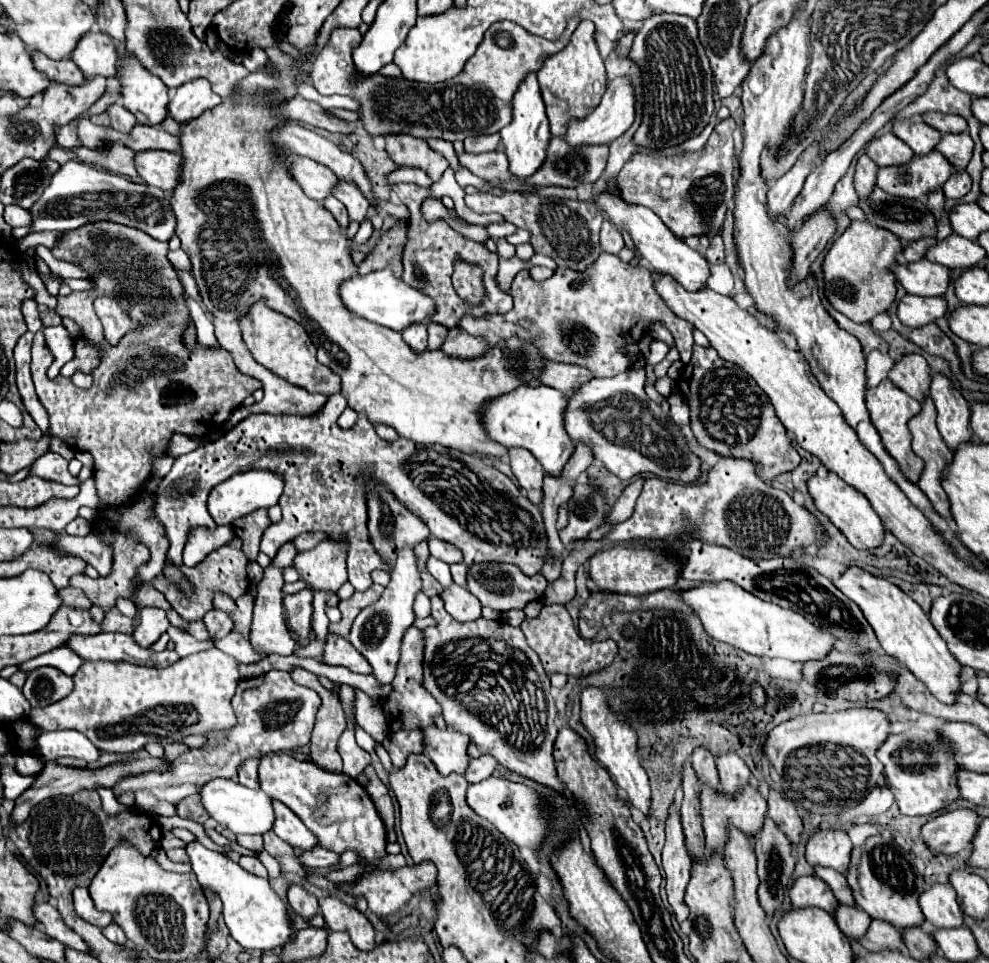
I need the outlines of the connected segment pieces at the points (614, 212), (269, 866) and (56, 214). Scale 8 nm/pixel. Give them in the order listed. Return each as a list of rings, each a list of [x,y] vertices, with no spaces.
[[[602,192],[598,196],[594,196],[594,202],[596,206],[610,218],[610,222],[614,226],[618,226],[620,230],[626,228],[630,230],[632,234],[632,240],[640,252],[642,258],[648,260],[648,264],[658,272],[658,274],[668,274],[672,276],[678,284],[682,284],[686,290],[690,292],[696,292],[696,290],[702,290],[706,288],[706,280],[710,276],[710,264],[708,260],[692,250],[690,246],[686,246],[678,236],[674,236],[666,224],[662,220],[658,220],[658,216],[650,210],[650,208],[644,208],[644,206],[632,206],[632,204],[626,204],[622,198],[616,198],[608,192]]]
[[[260,850],[260,852],[256,852],[256,856],[258,856],[258,860],[266,866],[266,870],[268,870],[268,874],[272,876],[272,878],[276,878],[278,874],[280,874],[280,864],[266,852],[266,850]]]
[[[74,160],[62,164],[60,170],[52,176],[52,182],[44,188],[42,196],[32,206],[32,216],[34,224],[30,226],[30,232],[42,232],[42,230],[68,232],[80,228],[82,224],[110,220],[148,232],[154,240],[162,242],[168,242],[174,236],[174,226],[176,226],[174,212],[162,190],[150,188],[146,184],[134,184],[124,176],[94,170],[92,166]]]

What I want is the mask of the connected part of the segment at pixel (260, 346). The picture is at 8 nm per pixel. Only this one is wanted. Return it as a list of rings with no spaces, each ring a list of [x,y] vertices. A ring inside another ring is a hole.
[[[256,302],[248,314],[240,318],[244,344],[250,350],[252,358],[268,368],[270,372],[278,374],[280,378],[286,378],[290,384],[306,388],[308,392],[320,392],[324,396],[332,396],[340,392],[340,376],[336,376],[330,368],[322,366],[316,360],[316,348],[312,340],[308,338],[306,330],[298,326],[288,316],[270,310],[264,302]]]

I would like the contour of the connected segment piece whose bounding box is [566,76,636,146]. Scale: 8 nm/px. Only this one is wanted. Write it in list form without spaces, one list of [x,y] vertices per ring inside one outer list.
[[[614,78],[608,82],[608,90],[598,104],[598,108],[588,114],[584,120],[572,120],[566,132],[566,142],[570,146],[580,146],[580,144],[612,144],[618,136],[622,136],[632,124],[636,116],[636,96],[634,96],[634,86],[630,78]]]

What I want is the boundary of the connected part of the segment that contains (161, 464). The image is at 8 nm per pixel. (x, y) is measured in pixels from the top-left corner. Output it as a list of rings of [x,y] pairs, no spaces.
[[[162,456],[162,458],[154,460],[154,470],[152,470],[152,478],[154,478],[154,476],[166,476],[168,468],[172,466],[172,460],[174,460],[174,458],[168,458],[168,456]]]

